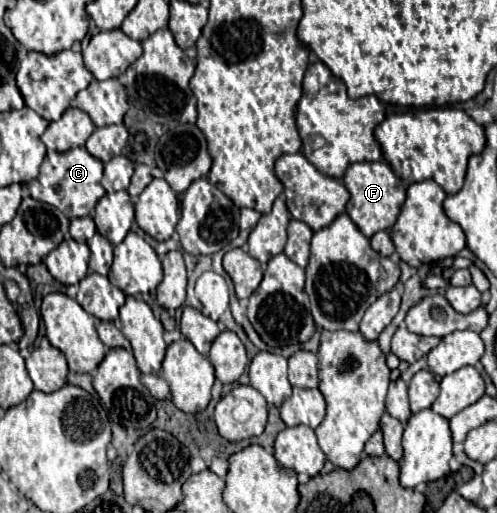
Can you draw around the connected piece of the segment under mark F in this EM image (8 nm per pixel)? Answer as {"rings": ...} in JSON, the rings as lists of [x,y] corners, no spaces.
{"rings":[[[386,161],[352,163],[352,165],[348,165],[342,181],[344,181],[346,189],[350,191],[350,201],[346,205],[346,213],[350,215],[350,219],[356,223],[356,227],[366,237],[372,237],[378,231],[386,231],[396,223],[396,219],[402,211],[404,199],[406,199],[406,187]]]}

